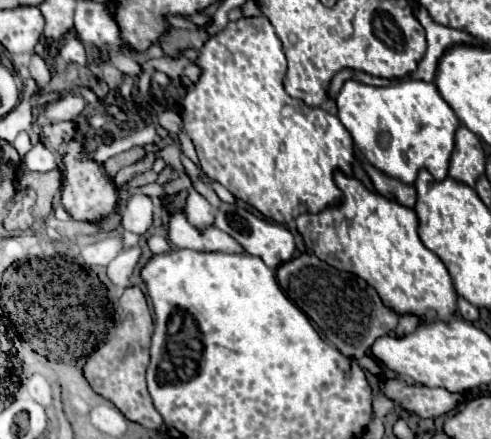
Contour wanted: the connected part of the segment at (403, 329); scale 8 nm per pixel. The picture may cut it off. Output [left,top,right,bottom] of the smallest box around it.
[394,315,418,337]

